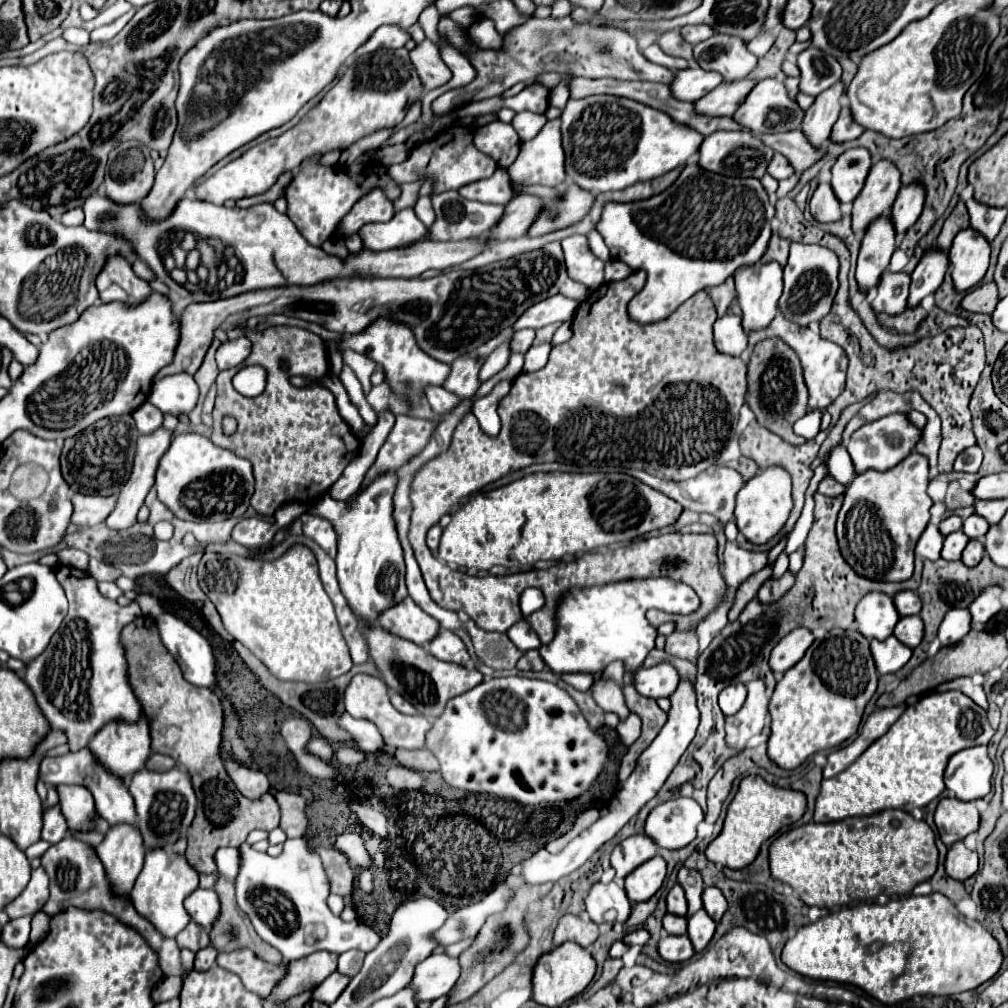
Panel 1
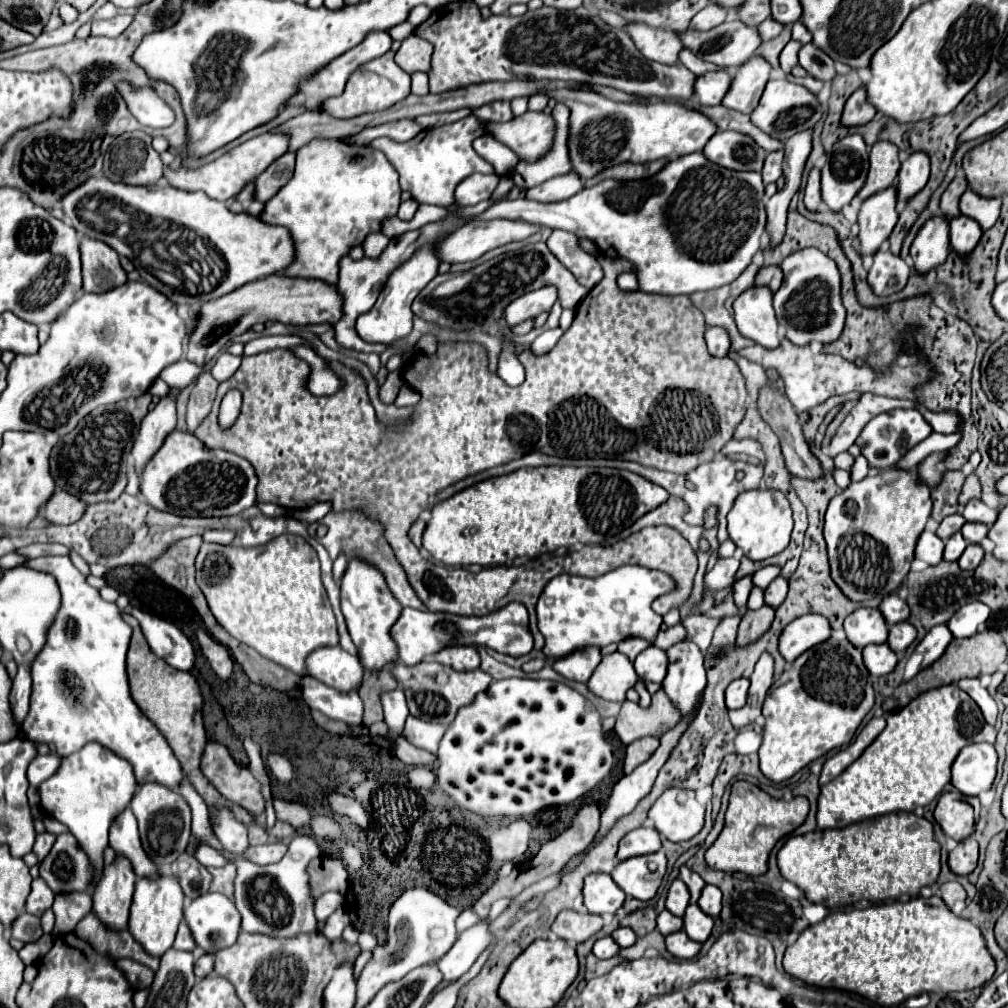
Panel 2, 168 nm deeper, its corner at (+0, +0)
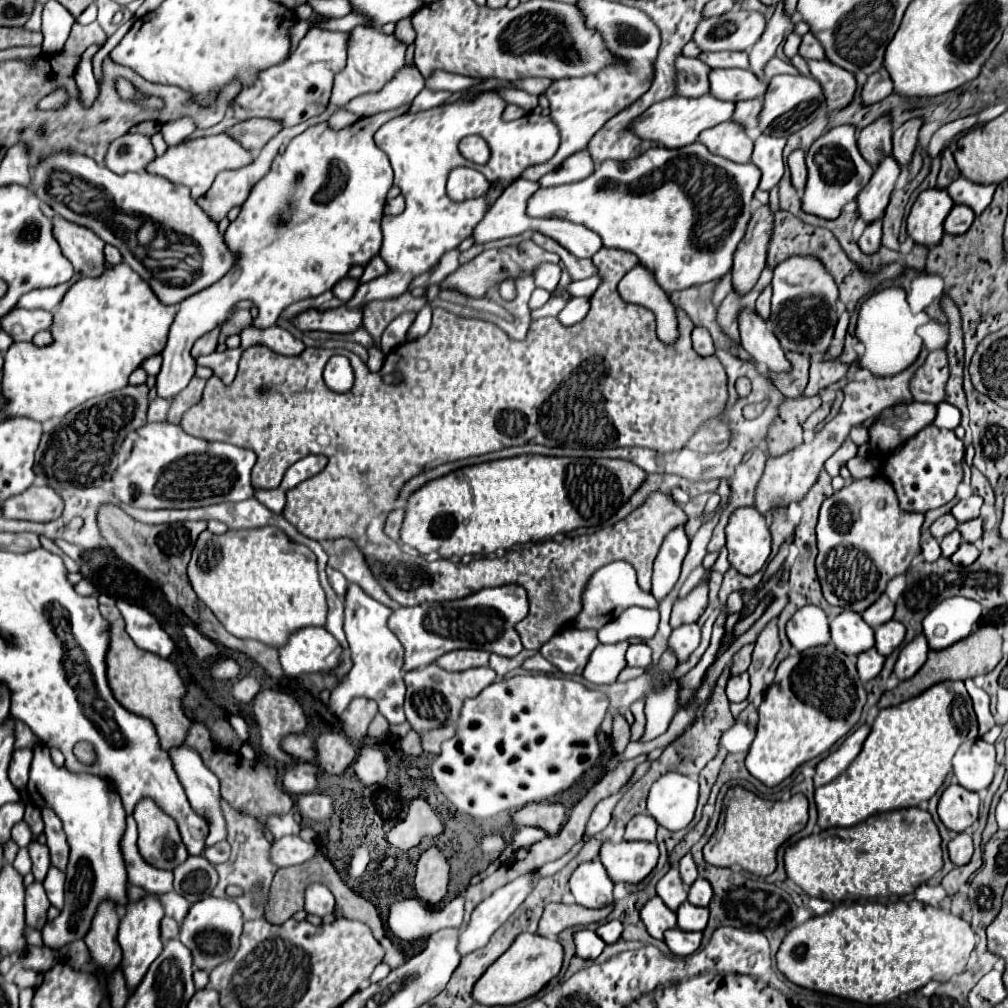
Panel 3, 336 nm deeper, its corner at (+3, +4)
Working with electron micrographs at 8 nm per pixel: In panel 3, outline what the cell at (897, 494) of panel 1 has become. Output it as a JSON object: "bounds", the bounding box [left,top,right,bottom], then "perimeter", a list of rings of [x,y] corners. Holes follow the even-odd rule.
{"bounds":[816,476,924,612],"perimeter":[[[882,476],[854,480],[842,490],[834,492],[824,500],[820,508],[820,518],[816,526],[818,536],[818,556],[816,556],[816,572],[822,586],[822,594],[828,604],[840,606],[844,610],[864,612],[880,594],[886,590],[886,582],[898,574],[904,574],[916,554],[920,554],[920,528],[924,516],[922,514],[906,514],[898,506],[898,498]]]}

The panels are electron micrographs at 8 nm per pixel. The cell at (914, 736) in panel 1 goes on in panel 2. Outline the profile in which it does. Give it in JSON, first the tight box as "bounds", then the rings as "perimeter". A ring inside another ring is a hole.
{"bounds":[816,684,995,829],"perimeter":[[[947,684],[935,690],[927,690],[911,700],[899,712],[887,716],[885,730],[875,738],[875,742],[835,780],[821,786],[818,797],[816,823],[818,829],[843,828],[859,820],[881,816],[887,812],[913,812],[917,806],[927,806],[937,798],[945,784],[951,780],[951,764],[957,758],[959,750],[973,742],[995,742],[995,728],[985,722],[979,706],[957,686]]]}

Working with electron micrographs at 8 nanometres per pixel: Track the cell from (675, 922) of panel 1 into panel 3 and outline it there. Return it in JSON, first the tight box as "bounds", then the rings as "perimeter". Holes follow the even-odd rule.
{"bounds":[640,896,676,940],"perimeter":[[[660,896],[650,898],[642,908],[640,908],[640,918],[652,938],[664,940],[664,932],[676,926],[676,912],[672,912]]]}

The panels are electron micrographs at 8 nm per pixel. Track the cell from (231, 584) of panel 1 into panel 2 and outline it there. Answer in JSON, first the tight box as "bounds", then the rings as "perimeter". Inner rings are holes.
{"bounds":[197,534,339,678],"perimeter":[[[285,534],[253,550],[203,544],[197,556],[197,586],[205,594],[217,622],[233,638],[255,648],[263,658],[273,660],[275,664],[295,672],[301,678],[307,676],[305,662],[313,650],[321,646],[339,646],[335,614],[329,606],[329,598],[325,598],[317,552],[297,534]]]}

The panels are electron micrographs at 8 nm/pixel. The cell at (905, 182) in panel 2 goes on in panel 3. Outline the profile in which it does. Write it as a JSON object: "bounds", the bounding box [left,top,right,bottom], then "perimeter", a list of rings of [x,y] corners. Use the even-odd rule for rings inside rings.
{"bounds":[892,118,922,166],"perimeter":[[[912,118],[908,122],[904,122],[902,126],[898,126],[894,132],[892,132],[892,156],[902,164],[906,166],[910,160],[912,160],[912,152],[916,148],[916,142],[918,142],[918,130],[922,126],[922,118]]]}

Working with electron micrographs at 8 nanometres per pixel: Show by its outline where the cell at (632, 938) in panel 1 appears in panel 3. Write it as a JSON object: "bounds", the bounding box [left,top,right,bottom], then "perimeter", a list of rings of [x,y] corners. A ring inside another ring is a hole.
{"bounds":[596,920,622,944],"perimeter":[[[610,920],[610,922],[602,924],[602,926],[598,926],[596,932],[598,932],[598,936],[600,936],[606,944],[614,944],[614,942],[618,942],[620,936],[622,936],[622,922]]]}

